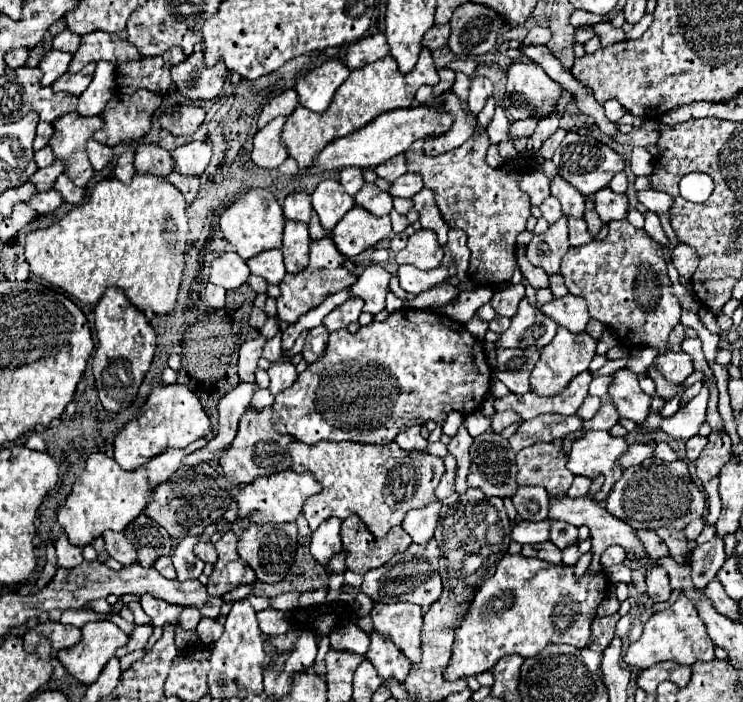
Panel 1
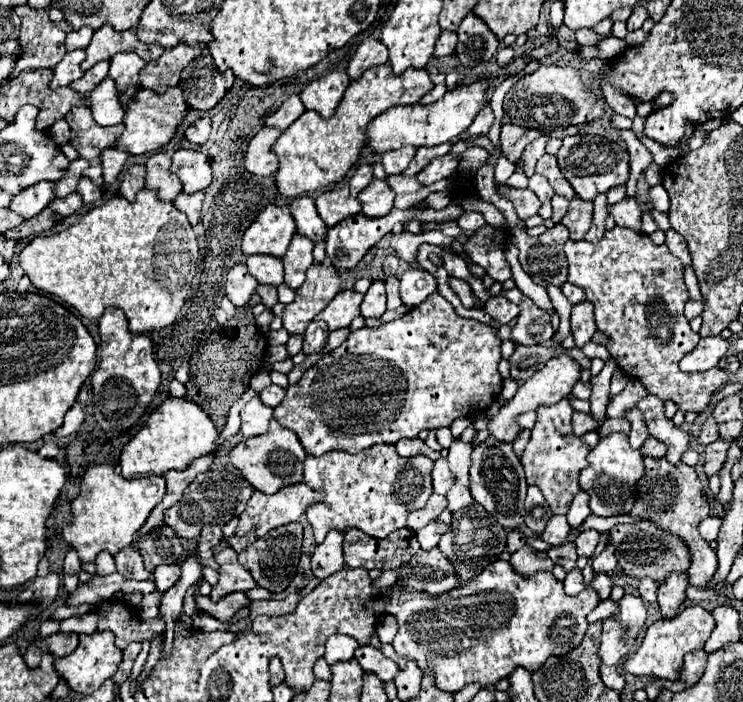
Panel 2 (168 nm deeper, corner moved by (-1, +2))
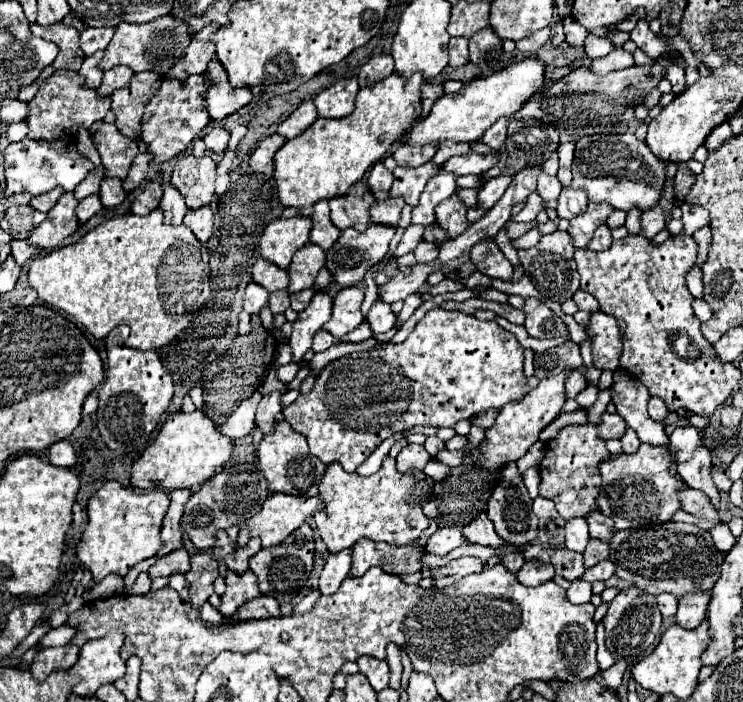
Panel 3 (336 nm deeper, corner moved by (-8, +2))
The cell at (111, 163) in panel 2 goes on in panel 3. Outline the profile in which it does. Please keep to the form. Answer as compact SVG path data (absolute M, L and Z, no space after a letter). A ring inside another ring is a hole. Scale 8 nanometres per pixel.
M148 152L138 154L138 156L134 158L134 164L130 166L130 172L128 172L128 176L126 176L124 184L122 184L122 188L124 188L126 192L134 190L134 188L136 188L136 186L146 178L146 170L148 170L150 160L152 160L152 156L150 156Z

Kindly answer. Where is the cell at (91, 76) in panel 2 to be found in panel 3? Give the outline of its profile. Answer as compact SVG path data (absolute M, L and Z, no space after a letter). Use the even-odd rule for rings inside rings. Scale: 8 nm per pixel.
M126 66L110 68L110 70L104 72L104 76L102 76L102 84L100 84L100 88L98 88L96 92L98 92L100 96L110 96L116 88L128 86L130 76L132 76L132 70L126 68Z

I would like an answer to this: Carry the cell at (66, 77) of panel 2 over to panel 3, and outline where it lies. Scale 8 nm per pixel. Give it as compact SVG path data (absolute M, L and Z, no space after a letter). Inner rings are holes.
M94 52L94 56L86 56L82 62L82 68L78 74L84 78L86 88L98 88L102 80L102 70L98 70L98 60L102 58L104 52Z

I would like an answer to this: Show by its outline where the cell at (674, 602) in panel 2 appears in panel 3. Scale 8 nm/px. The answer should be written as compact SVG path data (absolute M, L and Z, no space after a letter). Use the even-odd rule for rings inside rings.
M690 592L678 600L678 612L676 622L682 628L696 628L704 618L708 610L710 592Z

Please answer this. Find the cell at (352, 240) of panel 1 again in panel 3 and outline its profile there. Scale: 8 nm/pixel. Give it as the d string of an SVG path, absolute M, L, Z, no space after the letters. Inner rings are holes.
M370 224L366 228L366 232L358 232L356 228L346 228L340 234L340 238L334 242L334 246L330 250L326 250L326 268L332 272L332 276L336 278L336 282L342 288L358 284L364 278L366 270L384 258L394 232L396 232L396 228L386 228L382 224Z

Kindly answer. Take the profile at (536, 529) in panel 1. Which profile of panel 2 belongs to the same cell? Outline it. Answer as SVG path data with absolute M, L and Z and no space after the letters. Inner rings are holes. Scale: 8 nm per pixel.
M553 516L545 528L545 532L541 534L541 540L545 540L551 546L561 546L569 540L571 534L571 526L567 524L565 516Z

